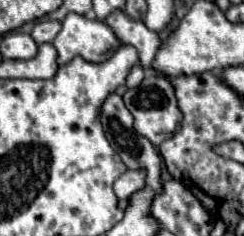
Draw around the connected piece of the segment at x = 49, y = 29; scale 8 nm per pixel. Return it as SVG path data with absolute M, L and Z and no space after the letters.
M38 21L38 23L34 25L34 29L32 29L32 37L34 37L34 41L36 41L38 45L50 43L50 41L58 35L60 27L62 27L60 21Z

